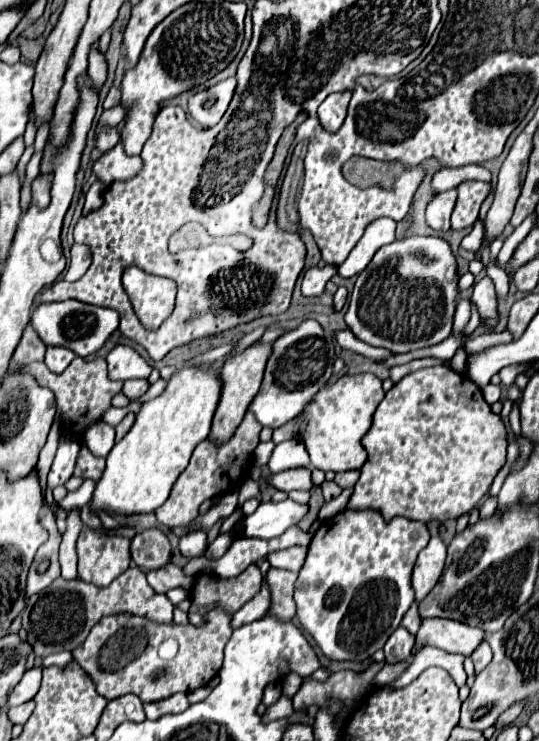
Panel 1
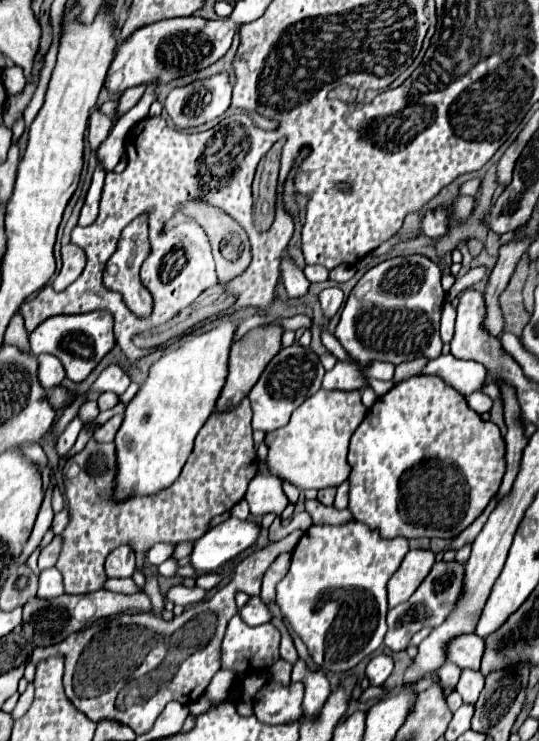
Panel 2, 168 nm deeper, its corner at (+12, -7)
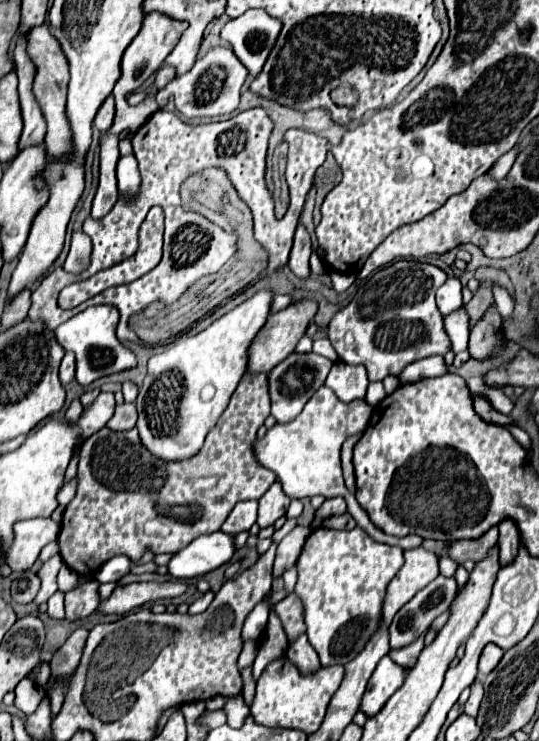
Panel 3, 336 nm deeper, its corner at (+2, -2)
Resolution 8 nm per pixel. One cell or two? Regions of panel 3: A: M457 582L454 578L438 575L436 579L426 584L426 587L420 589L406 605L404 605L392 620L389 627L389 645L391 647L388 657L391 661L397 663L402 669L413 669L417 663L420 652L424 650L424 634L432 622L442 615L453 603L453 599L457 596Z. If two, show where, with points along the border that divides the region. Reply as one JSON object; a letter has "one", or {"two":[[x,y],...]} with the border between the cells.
{"A":{"two":[[422,636],[418,636],[412,642],[400,648],[391,649]]}}

